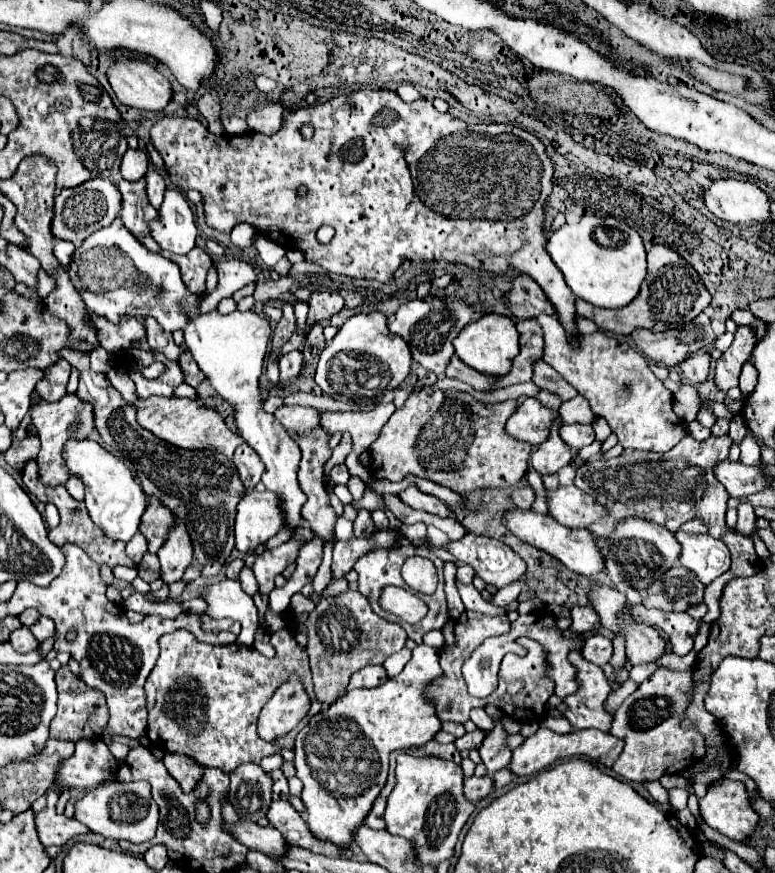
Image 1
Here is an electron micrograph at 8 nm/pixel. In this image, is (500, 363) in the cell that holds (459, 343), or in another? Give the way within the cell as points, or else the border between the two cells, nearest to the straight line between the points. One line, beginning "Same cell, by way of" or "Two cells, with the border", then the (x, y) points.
Same cell, by way of (489, 362)

